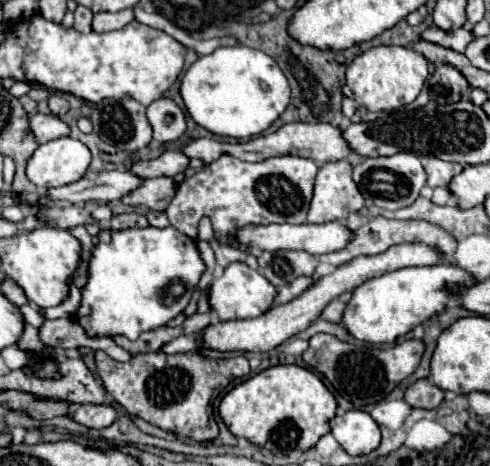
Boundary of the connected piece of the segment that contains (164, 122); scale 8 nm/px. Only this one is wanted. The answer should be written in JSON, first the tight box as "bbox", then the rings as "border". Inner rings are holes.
{"bbox":[146,98,186,144],"border":[[[160,98],[152,102],[146,114],[154,130],[154,140],[162,144],[174,142],[186,132],[186,114],[172,98]]]}

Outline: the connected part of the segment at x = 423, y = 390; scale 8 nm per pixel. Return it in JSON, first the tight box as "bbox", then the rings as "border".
{"bbox":[404,380,444,410],"border":[[[418,380],[412,386],[408,386],[404,400],[412,406],[412,408],[424,408],[424,410],[432,410],[438,408],[438,404],[444,398],[444,390],[440,390],[436,384],[432,384],[430,380]]]}

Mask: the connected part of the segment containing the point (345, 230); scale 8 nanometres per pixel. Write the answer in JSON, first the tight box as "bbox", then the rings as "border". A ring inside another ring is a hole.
{"bbox":[236,222,352,256],"border":[[[342,222],[326,224],[268,224],[268,226],[246,226],[236,232],[238,244],[256,246],[260,250],[304,250],[308,254],[320,256],[342,250],[352,240],[352,230]]]}

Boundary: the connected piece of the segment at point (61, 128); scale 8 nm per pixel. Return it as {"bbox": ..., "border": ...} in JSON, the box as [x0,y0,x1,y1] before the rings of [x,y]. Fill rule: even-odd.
{"bbox":[30,114,70,144],"border":[[[36,114],[30,118],[30,130],[38,144],[70,134],[70,126],[54,114]]]}

